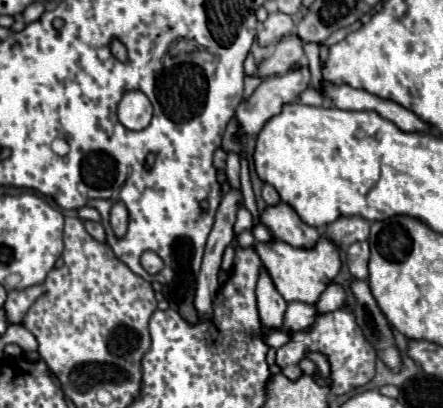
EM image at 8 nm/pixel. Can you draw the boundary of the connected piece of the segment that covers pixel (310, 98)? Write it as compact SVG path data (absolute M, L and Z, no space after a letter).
M308 88L308 90L304 90L302 92L302 96L300 96L300 102L302 104L308 104L308 106L322 106L322 94L318 94L314 88Z

